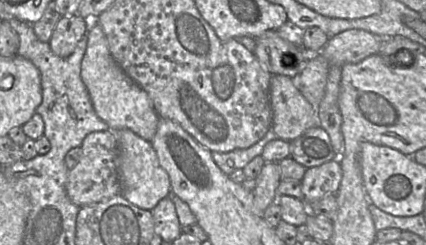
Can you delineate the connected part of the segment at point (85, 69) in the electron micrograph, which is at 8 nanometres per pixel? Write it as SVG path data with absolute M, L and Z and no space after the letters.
M92 20L92 25L86 36L87 47L81 62L81 79L88 90L96 114L108 124L109 130L118 131L120 129L130 129L143 139L151 142L156 134L160 118L155 111L151 98L147 92L134 82L115 62L109 51L104 32L100 24L95 20Z

